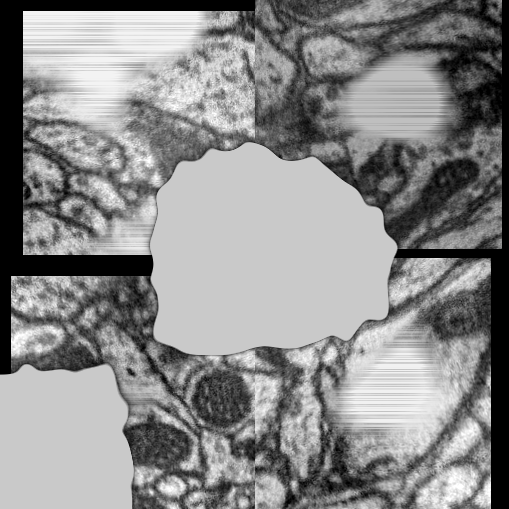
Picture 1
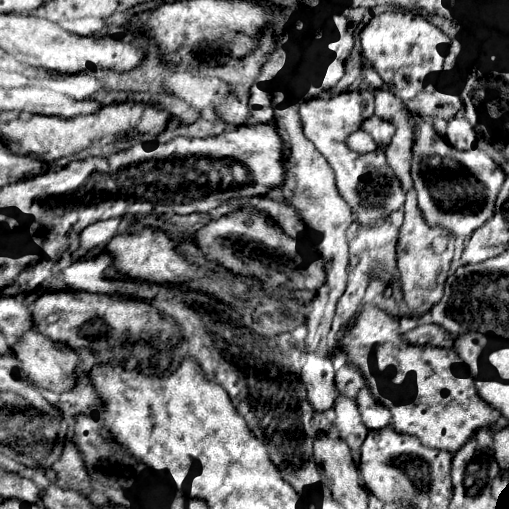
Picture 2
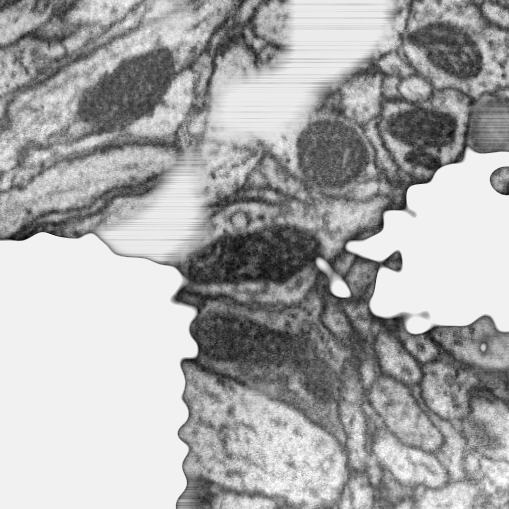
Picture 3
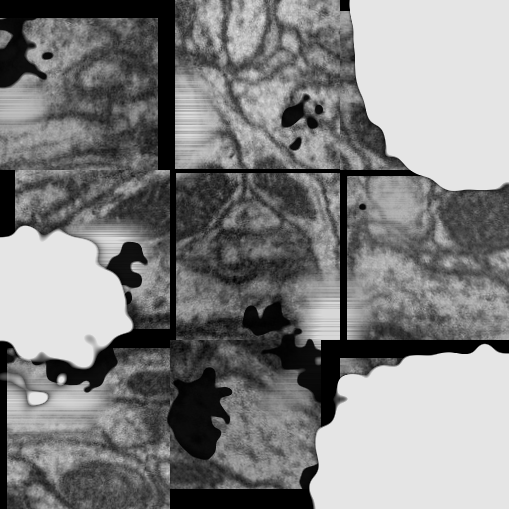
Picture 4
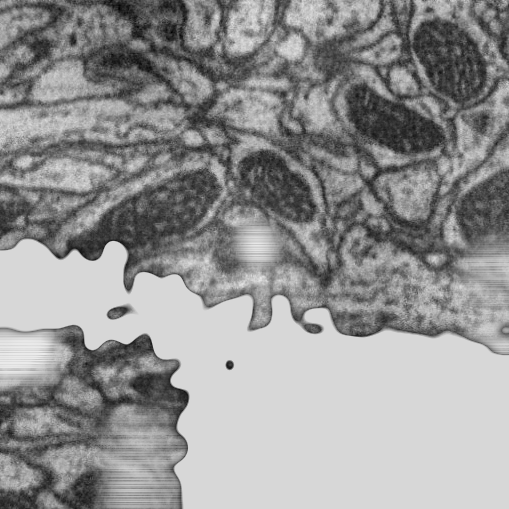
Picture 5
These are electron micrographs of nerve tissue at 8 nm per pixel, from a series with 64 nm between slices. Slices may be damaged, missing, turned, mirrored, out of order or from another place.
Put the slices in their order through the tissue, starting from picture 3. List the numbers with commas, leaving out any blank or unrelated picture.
3, 1, 2, 4, 5

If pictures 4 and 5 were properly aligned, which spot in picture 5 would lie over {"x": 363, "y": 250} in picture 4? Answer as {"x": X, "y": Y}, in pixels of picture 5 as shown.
{"x": 359, "y": 251}

